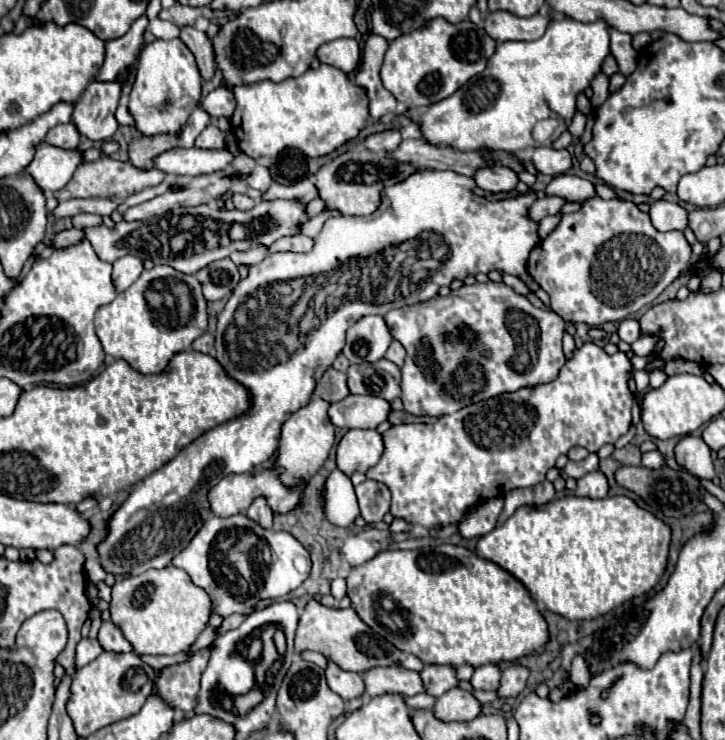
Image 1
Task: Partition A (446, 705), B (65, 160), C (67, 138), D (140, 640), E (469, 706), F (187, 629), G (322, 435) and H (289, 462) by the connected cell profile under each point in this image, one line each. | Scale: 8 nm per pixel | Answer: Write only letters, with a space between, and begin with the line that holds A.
A E
B
C
D F
G H

